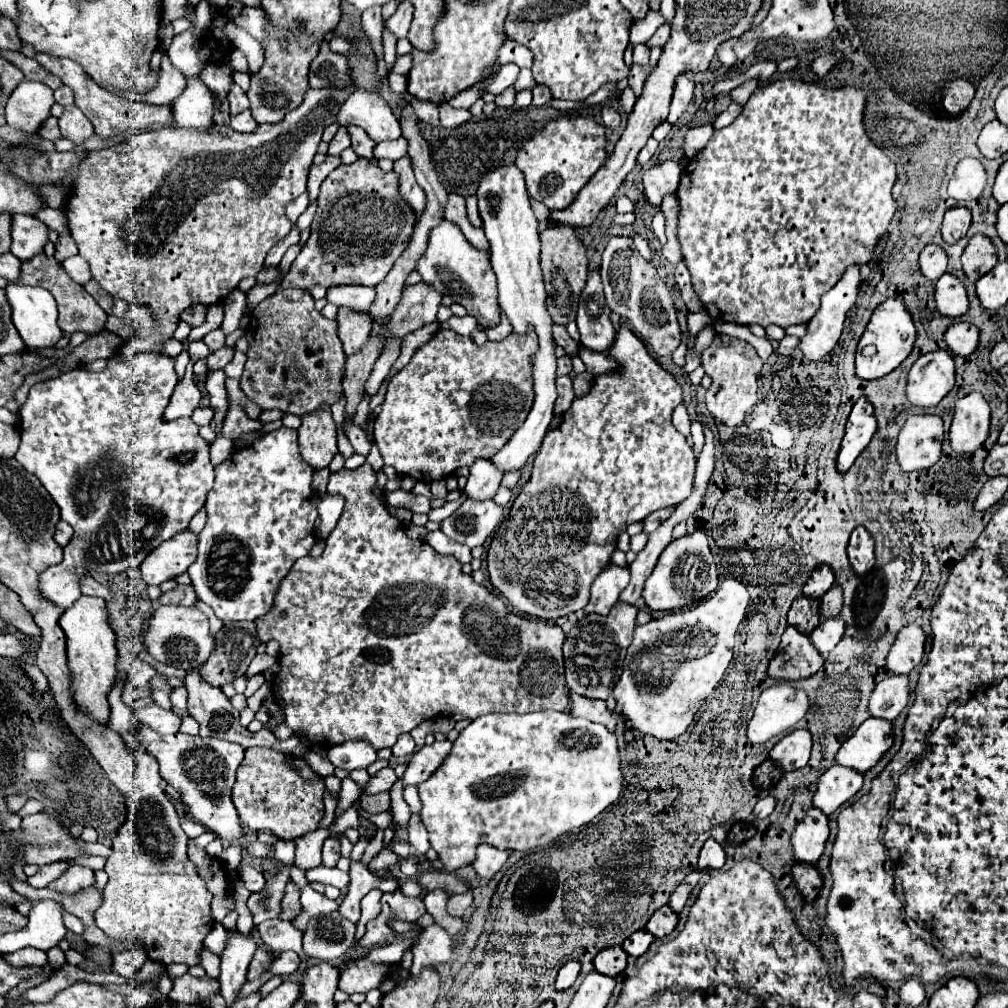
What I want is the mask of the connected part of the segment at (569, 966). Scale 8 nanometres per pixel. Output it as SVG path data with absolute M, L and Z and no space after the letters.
M567 961L567 963L563 965L563 969L559 971L559 975L557 975L557 983L555 983L557 989L559 989L559 991L561 991L561 989L569 989L569 987L575 983L579 971L581 971L581 963L579 963L579 961Z

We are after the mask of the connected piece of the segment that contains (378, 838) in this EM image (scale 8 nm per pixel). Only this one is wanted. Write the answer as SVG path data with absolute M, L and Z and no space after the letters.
M377 831L377 833L375 833L375 837L369 841L369 845L367 845L365 853L363 853L361 863L363 863L365 867L369 867L369 861L371 861L375 855L379 855L379 853L381 853L381 849L383 849L383 833L381 833L381 831Z

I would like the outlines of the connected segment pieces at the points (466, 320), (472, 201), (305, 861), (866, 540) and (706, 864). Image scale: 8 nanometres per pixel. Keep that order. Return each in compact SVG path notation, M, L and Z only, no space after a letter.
M467 315L467 317L451 317L449 321L445 321L445 323L441 323L441 327L443 329L453 329L455 333L459 333L459 335L469 335L473 329L475 329L475 321Z
M475 197L466 198L466 212L467 217L470 223L473 223L473 226L475 227L482 226L482 221L477 206L477 199L475 199Z
M315 829L313 833L307 833L305 837L299 837L295 841L295 865L303 871L321 865L321 847L323 841L331 835L329 829Z
M855 527L853 533L851 533L851 539L849 539L849 561L853 565L853 569L857 573L865 573L867 569L873 567L875 563L875 541L871 537L871 533L865 529L865 527Z
M707 839L703 849L701 849L701 855L699 855L699 869L705 871L705 869L721 869L725 865L725 849L715 841L715 839Z

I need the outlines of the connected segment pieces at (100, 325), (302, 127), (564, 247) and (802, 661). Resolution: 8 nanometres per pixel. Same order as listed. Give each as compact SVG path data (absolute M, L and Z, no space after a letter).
M39 253L37 257L23 261L21 263L21 275L17 279L17 285L37 285L47 289L55 301L57 301L57 309L59 309L59 327L65 333L99 333L105 329L105 321L107 321L107 313L97 305L97 301L83 289L83 285L75 283L67 271L63 269L61 263L57 263L53 257L47 257L45 253Z
M345 87L345 89L309 89L301 101L299 107L289 111L283 121L273 123L273 125L257 125L255 131L251 133L237 133L227 125L211 125L205 129L159 129L159 131L147 131L133 135L127 143L119 143L113 147L107 147L103 151L89 151L89 157L79 165L79 179L75 185L73 195L67 199L65 205L65 215L69 221L69 231L71 237L75 239L79 247L79 255L89 263L93 279L113 297L113 299L125 299L129 305L141 303L151 309L153 319L157 321L155 329L135 329L133 341L127 341L121 353L115 357L119 361L125 361L129 357L135 357L139 353L163 353L163 343L173 339L173 333L179 325L179 313L195 303L203 305L213 305L221 299L225 299L233 289L237 289L239 281L245 277L255 277L257 269L263 269L265 257L269 249L281 241L293 227L293 223L285 215L285 205L299 197L301 193L307 191L307 175L309 167L313 163L313 157L317 153L317 145L321 143L321 135L327 125L333 123L333 113L337 113L337 105L353 93L355 87Z
M567 227L567 231L541 231L541 265L547 287L547 307L553 323L567 325L575 321L579 295L587 283L587 257L585 247L581 247L573 233L573 227Z
M789 625L787 631L783 633L777 655L769 663L769 675L773 679L799 681L817 673L821 665L823 665L823 657L813 647L811 639Z

